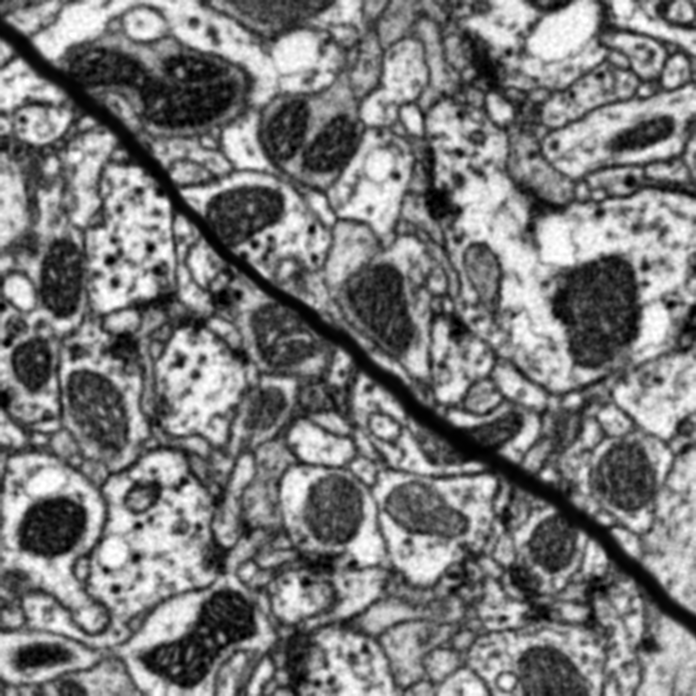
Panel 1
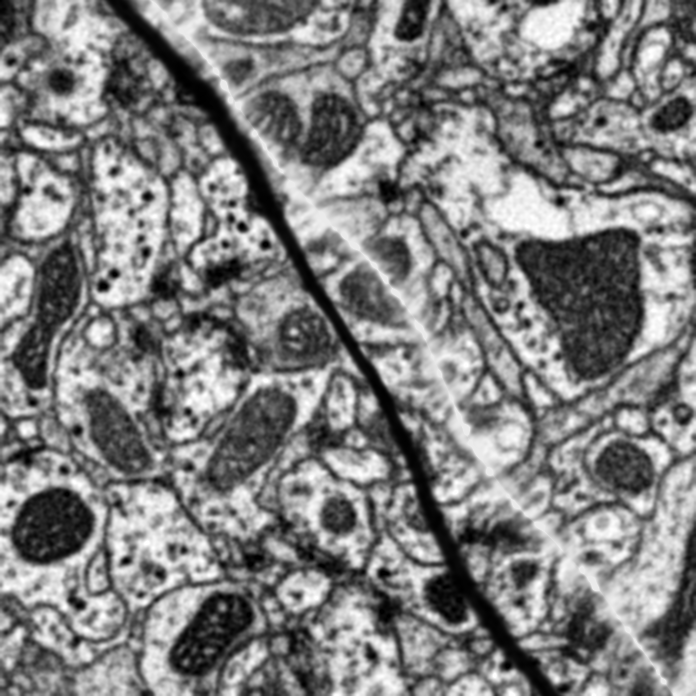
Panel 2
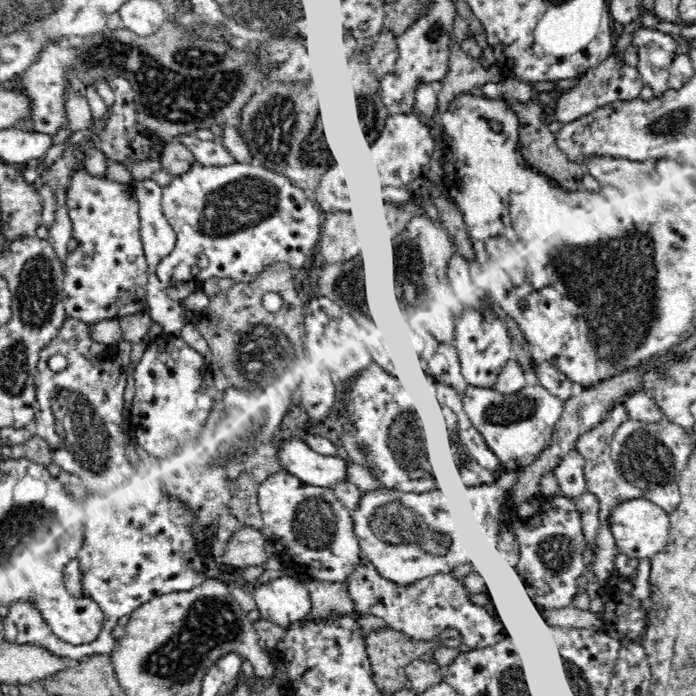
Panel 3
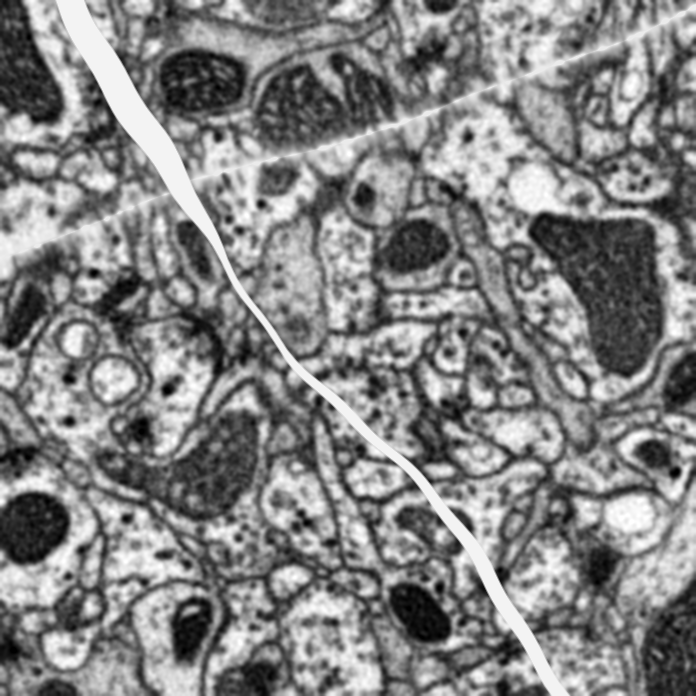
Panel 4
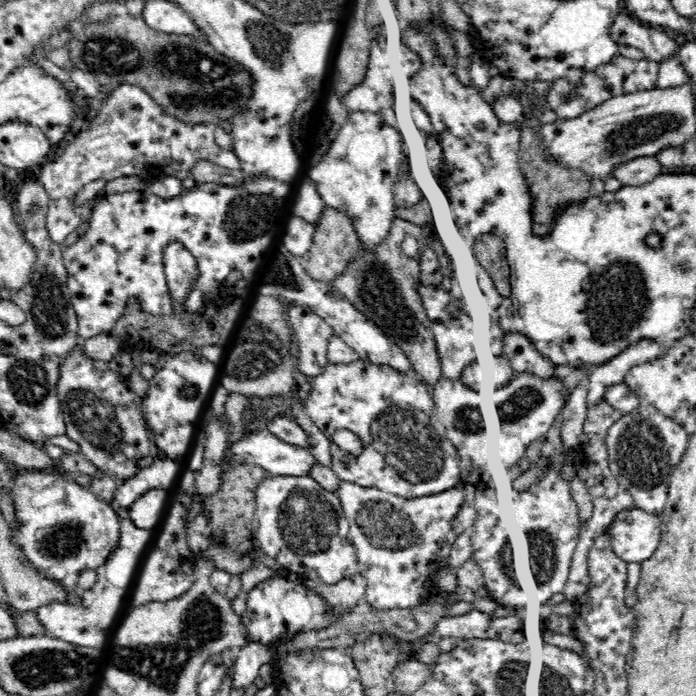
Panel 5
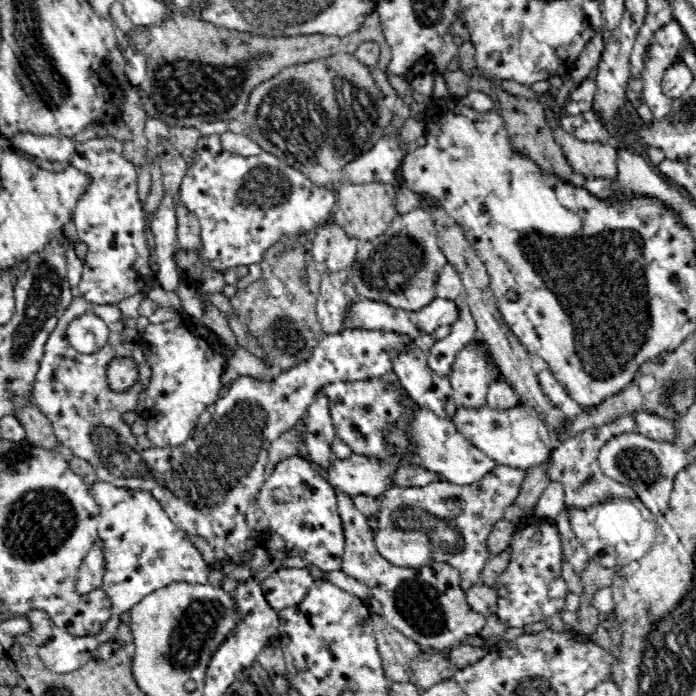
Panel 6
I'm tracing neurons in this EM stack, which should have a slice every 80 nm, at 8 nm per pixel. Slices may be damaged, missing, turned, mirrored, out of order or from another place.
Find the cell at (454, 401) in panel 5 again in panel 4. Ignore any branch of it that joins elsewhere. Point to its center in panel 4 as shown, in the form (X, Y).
(534, 432)

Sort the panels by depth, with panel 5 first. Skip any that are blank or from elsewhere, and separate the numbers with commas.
5, 1, 3, 2, 6, 4

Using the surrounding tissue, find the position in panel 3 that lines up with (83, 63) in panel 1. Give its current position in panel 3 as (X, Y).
(89, 50)

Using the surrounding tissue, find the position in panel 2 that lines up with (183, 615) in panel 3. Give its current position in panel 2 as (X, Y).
(203, 611)

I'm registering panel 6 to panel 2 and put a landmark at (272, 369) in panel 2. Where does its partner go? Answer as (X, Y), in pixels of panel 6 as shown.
(254, 374)

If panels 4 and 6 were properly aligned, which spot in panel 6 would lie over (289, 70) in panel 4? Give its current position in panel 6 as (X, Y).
(279, 78)

